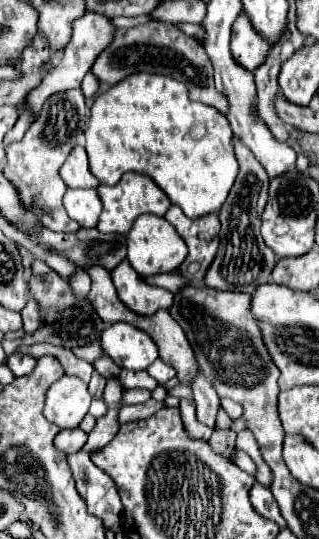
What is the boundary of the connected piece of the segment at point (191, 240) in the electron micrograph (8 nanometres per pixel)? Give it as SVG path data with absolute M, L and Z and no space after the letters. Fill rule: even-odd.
M172 206L164 218L178 230L178 234L188 246L188 256L180 266L180 274L194 284L202 284L204 274L208 266L212 264L218 250L218 242L220 242L218 214L206 214L202 218L190 220L178 206ZM192 264L196 264L194 272L190 270Z

